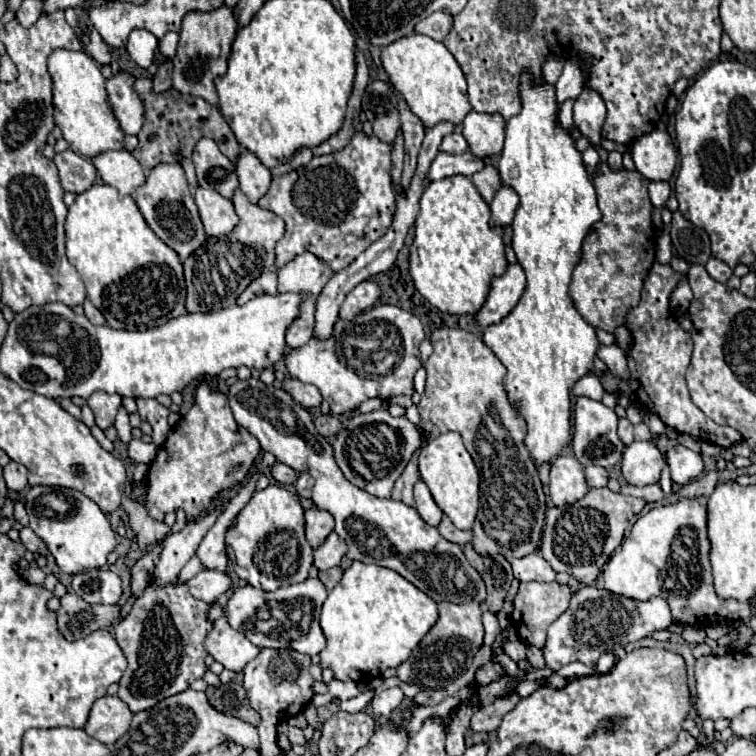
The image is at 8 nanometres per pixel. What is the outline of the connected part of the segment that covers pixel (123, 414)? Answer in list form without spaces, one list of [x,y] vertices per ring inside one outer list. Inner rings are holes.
[[[122,406],[118,408],[118,416],[116,416],[114,426],[116,426],[116,430],[118,430],[118,438],[120,438],[122,442],[130,442],[130,440],[132,440],[132,436],[130,436],[132,426],[130,426],[130,422],[128,422],[128,412],[126,412]]]

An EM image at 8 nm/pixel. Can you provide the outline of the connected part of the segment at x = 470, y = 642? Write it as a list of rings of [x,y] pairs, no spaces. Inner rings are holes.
[[[440,602],[440,618],[430,628],[430,632],[420,640],[410,658],[396,668],[396,678],[404,684],[418,684],[422,688],[444,688],[454,682],[460,674],[464,674],[474,654],[482,646],[484,628],[482,628],[482,608],[476,602],[468,602],[464,606],[456,606],[452,602]]]

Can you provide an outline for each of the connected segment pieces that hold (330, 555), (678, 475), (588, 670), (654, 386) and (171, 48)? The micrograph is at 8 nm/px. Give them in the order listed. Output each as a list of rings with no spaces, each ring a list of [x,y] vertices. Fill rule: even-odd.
[[[332,532],[324,540],[324,546],[320,546],[320,550],[314,550],[314,566],[318,570],[340,566],[344,554],[346,554],[346,542],[336,532]]]
[[[682,444],[668,448],[668,466],[672,480],[676,484],[688,484],[692,478],[700,476],[704,472],[704,460],[700,452],[694,452]]]
[[[576,661],[561,667],[558,671],[556,671],[556,673],[568,680],[571,680],[577,677],[595,674],[596,670],[591,666],[587,666]]]
[[[654,262],[648,278],[644,282],[640,304],[636,308],[632,308],[626,316],[626,328],[630,330],[630,334],[634,338],[632,350],[628,354],[632,382],[620,384],[620,382],[616,382],[616,378],[612,378],[612,374],[600,376],[600,380],[602,380],[602,386],[606,392],[618,392],[620,388],[632,392],[634,400],[638,400],[638,404],[646,412],[658,414],[660,420],[666,426],[674,428],[676,432],[686,432],[698,440],[712,442],[722,448],[730,448],[732,444],[742,440],[742,436],[730,426],[720,426],[720,424],[712,422],[692,402],[686,380],[684,380],[684,372],[686,372],[686,368],[690,364],[690,356],[692,356],[692,338],[688,332],[684,332],[680,328],[680,324],[670,314],[670,292],[676,288],[676,284],[682,276],[684,274],[674,272],[670,266]]]
[[[166,32],[164,38],[158,40],[158,50],[162,56],[172,58],[176,54],[176,44],[178,44],[178,34],[176,32]]]

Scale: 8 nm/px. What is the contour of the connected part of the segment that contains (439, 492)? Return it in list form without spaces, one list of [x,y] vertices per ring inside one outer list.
[[[446,432],[434,440],[428,440],[420,454],[420,476],[428,484],[440,510],[452,518],[454,526],[460,526],[460,530],[470,530],[478,512],[480,474],[472,456],[464,448],[460,434]]]

